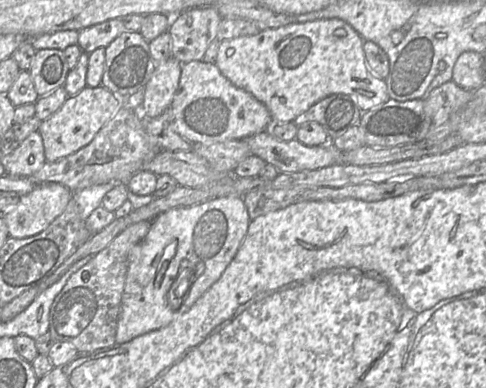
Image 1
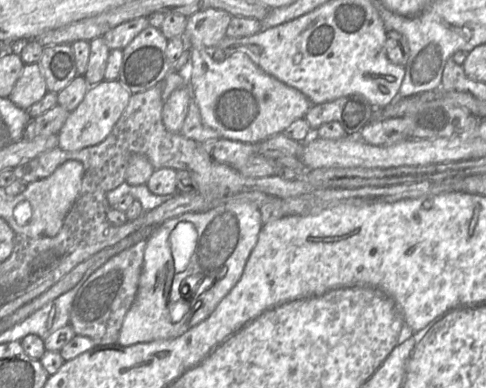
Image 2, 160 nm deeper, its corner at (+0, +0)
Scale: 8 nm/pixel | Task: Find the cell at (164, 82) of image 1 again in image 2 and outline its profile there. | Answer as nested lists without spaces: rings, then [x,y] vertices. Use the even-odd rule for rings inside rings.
[[[189,83],[174,90],[163,107],[163,122],[171,133],[180,133],[193,100],[193,92]]]

